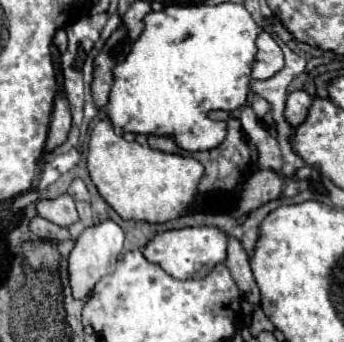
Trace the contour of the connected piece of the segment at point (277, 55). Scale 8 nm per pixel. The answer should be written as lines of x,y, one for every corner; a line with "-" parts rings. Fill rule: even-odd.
263,30
257,36
257,56
255,56
251,78
267,80
275,76
281,68
283,68
283,52
279,44
273,40
273,36

